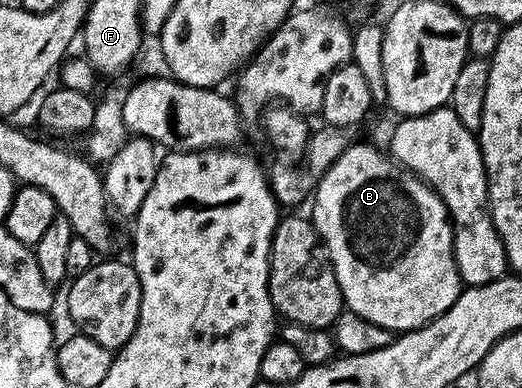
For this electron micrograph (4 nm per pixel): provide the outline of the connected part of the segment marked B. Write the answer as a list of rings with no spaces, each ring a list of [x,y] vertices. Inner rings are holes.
[[[348,144],[347,150],[325,170],[313,190],[313,202],[315,201],[313,224],[316,233],[319,234],[319,240],[323,242],[327,250],[327,256],[331,259],[331,266],[337,275],[344,306],[350,312],[361,315],[361,319],[369,319],[369,323],[377,323],[377,327],[385,327],[402,335],[409,329],[420,329],[422,325],[428,325],[434,317],[444,313],[458,299],[461,282],[459,268],[455,262],[455,235],[443,198],[435,194],[435,190],[425,184],[420,177],[416,177],[415,174],[403,168],[398,161],[388,156],[384,150],[383,153],[371,145]]]

